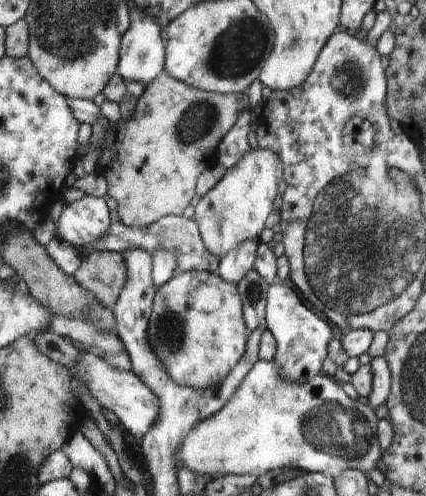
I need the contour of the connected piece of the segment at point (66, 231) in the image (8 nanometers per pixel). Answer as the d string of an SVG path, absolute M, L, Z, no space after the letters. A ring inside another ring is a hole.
M85 195L71 204L65 203L56 224L56 234L76 248L79 246L86 247L89 244L95 245L109 228L109 216L111 216L111 212L107 207L106 198L95 198Z

